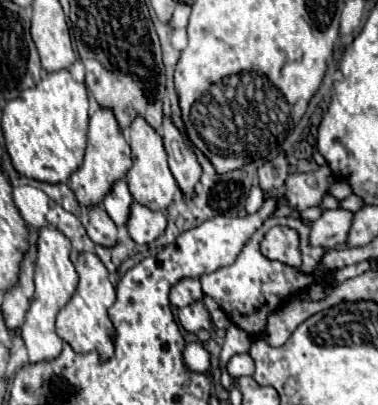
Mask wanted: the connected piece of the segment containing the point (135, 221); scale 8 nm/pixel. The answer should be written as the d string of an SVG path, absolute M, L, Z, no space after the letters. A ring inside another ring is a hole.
M139 203L131 205L131 217L129 217L127 229L135 243L145 245L145 243L155 241L159 235L163 235L165 227L167 227L167 219L163 213L159 211L155 213Z

